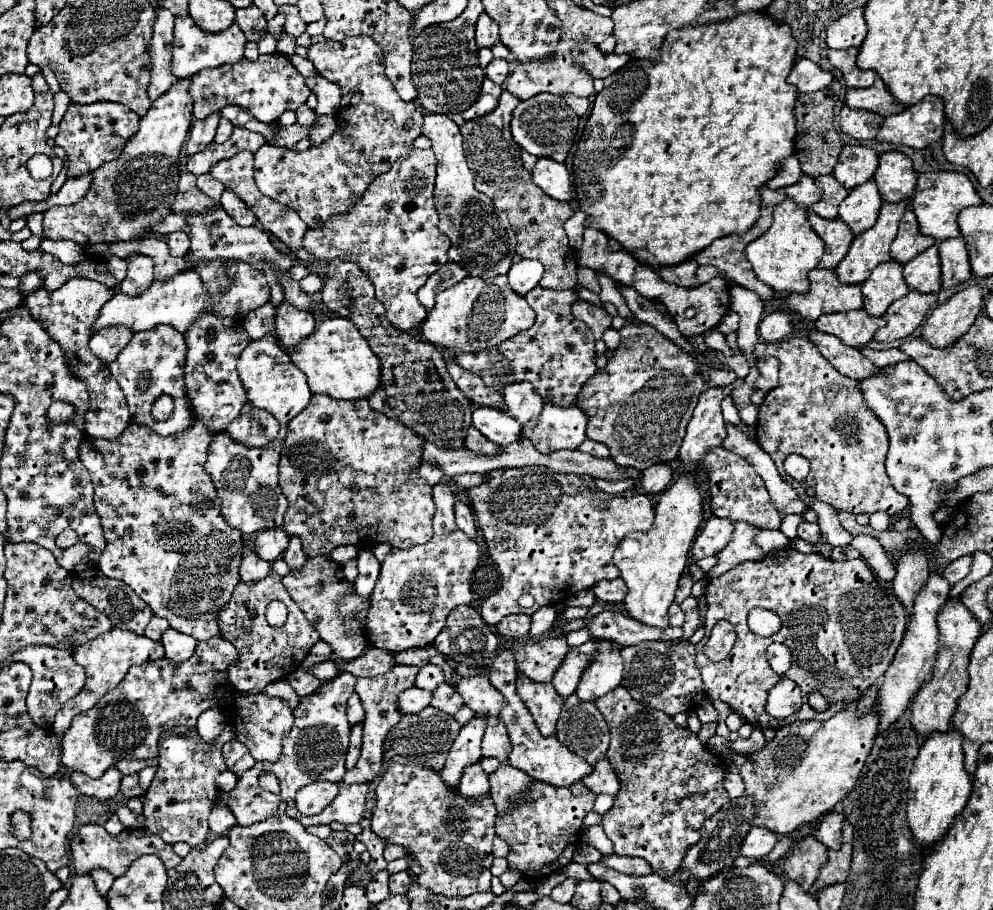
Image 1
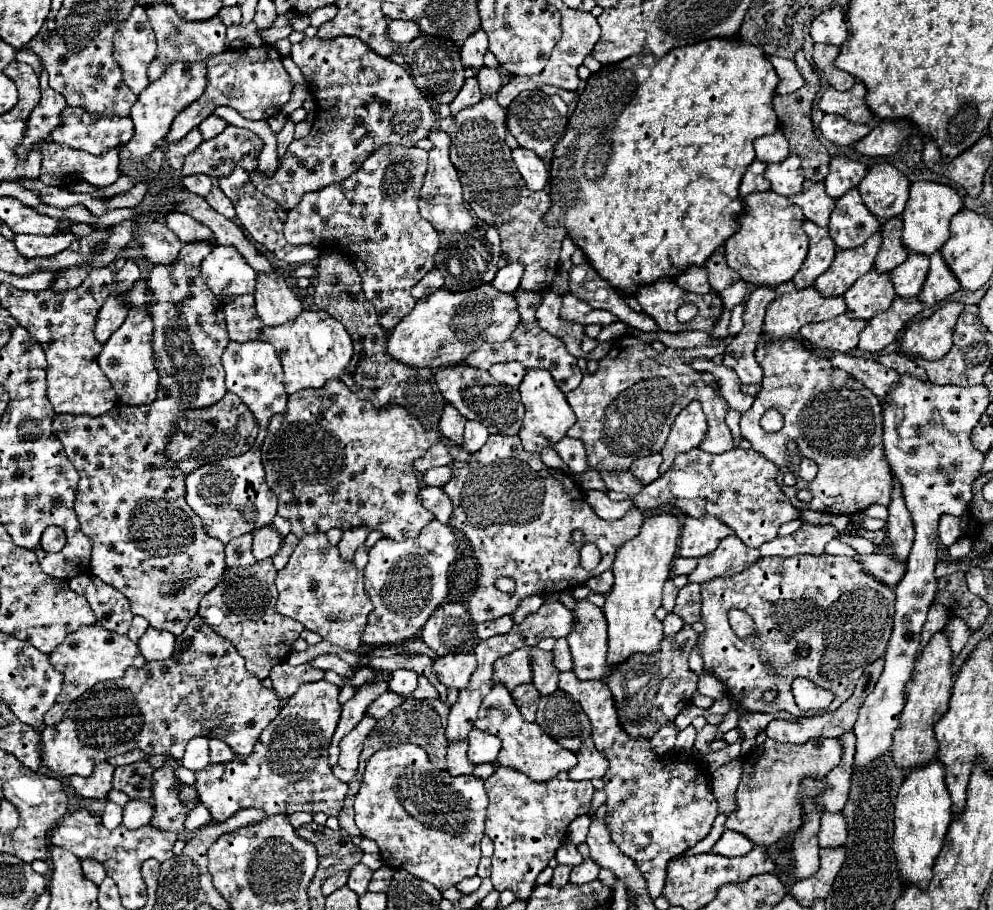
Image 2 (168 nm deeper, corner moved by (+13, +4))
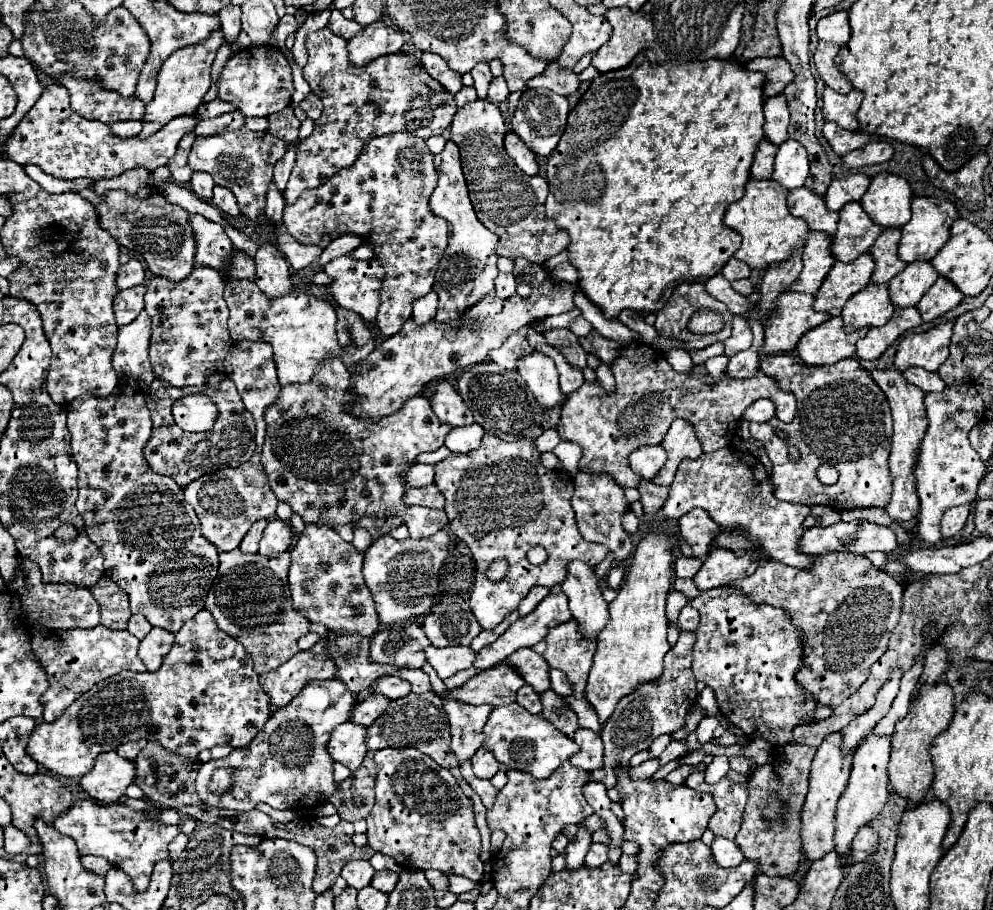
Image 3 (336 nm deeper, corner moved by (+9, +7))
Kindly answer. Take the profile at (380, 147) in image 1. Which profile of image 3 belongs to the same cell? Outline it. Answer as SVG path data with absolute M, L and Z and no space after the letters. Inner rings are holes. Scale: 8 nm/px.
M329 28L307 34L305 48L309 54L303 78L323 102L323 114L315 120L315 130L309 138L297 144L297 160L285 190L285 204L295 204L305 188L317 188L327 182L337 170L351 166L363 146L377 136L393 132L409 132L421 138L443 134L457 112L453 94L425 86L413 72L409 56L391 54L373 60L365 68L353 68L347 62L347 42L335 36Z

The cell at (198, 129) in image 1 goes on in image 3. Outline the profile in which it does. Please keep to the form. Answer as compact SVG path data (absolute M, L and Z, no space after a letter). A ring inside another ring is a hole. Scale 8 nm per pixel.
M191 132L191 134L183 136L183 138L181 138L181 142L179 142L179 146L177 146L175 156L173 156L173 158L169 160L169 164L167 164L175 182L187 184L187 182L191 180L193 170L191 170L191 168L189 168L189 164L187 164L187 154L189 154L191 144L195 142L195 138L197 138L197 136L195 136L195 132Z

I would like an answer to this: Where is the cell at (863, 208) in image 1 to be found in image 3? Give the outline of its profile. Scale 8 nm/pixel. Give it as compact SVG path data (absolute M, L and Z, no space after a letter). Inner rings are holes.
M845 204L839 212L839 228L831 240L831 254L835 260L853 262L865 254L883 232L861 208L861 204Z

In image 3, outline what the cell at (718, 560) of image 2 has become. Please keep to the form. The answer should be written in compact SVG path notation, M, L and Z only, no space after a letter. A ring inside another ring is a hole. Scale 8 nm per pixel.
M715 548L709 552L697 576L693 576L695 586L705 592L711 588L729 586L739 578L745 578L757 570L757 562L751 562L751 554L737 558L733 552L725 548Z

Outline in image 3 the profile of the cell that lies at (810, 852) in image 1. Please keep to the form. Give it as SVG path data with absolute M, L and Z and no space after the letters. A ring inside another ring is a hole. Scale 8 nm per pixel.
M839 732L829 734L813 758L809 776L809 794L805 798L805 806L801 812L801 838L803 838L803 850L809 860L819 860L831 850L835 850L833 842L835 806L837 800L841 798L841 792L847 788L851 766L853 766L853 756L845 756L845 752L841 752L841 734Z

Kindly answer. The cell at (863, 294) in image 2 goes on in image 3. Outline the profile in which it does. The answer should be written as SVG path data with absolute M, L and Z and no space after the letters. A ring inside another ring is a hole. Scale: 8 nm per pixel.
M869 284L847 300L841 314L843 328L845 332L855 332L859 328L883 326L893 316L893 310L887 286Z

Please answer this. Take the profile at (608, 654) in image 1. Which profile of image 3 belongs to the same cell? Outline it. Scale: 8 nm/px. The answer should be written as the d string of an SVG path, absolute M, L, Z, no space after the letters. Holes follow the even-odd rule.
M581 560L569 562L563 592L569 596L569 608L579 624L579 632L585 638L597 638L609 622L609 612L597 584L595 570Z

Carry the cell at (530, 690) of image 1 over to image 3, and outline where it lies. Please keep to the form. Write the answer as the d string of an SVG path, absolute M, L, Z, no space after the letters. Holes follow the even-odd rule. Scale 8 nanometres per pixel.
M525 684L519 692L517 692L517 702L529 710L531 714L541 714L541 700L539 700L539 694L529 686Z

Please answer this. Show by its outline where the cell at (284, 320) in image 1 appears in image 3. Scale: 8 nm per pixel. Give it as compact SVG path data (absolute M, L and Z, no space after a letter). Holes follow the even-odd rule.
M273 242L259 244L259 250L255 254L255 266L257 266L255 282L261 288L261 292L265 292L269 298L293 292L289 262Z

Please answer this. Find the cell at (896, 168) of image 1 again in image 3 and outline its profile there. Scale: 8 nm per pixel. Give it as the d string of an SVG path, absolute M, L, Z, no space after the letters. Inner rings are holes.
M879 174L871 178L871 186L861 198L861 206L881 228L901 228L911 218L911 198L911 188L905 178Z

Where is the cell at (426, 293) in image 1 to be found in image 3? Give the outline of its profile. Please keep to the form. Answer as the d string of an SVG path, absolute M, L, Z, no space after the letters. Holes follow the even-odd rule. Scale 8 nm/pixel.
M429 292L427 296L419 298L413 302L413 320L417 320L417 324L427 324L429 320L433 320L437 314L437 294Z

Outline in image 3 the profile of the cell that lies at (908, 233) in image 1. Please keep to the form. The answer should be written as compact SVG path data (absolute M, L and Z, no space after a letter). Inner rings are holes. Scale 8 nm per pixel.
M887 228L875 240L875 244L869 248L869 254L875 260L875 270L871 274L871 282L873 284L887 284L893 276L897 276L907 266L897 256L899 238L901 238L901 230L899 228Z

